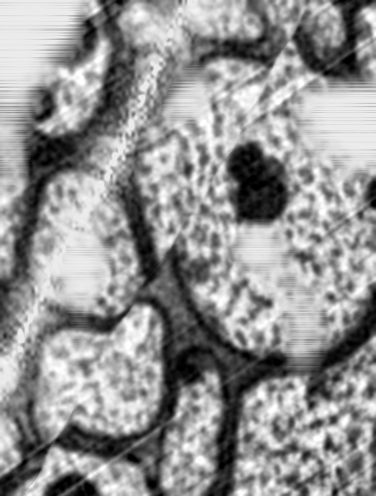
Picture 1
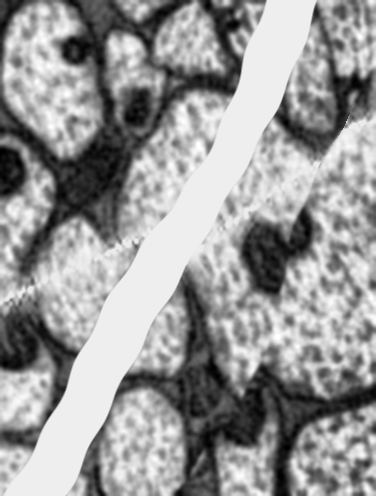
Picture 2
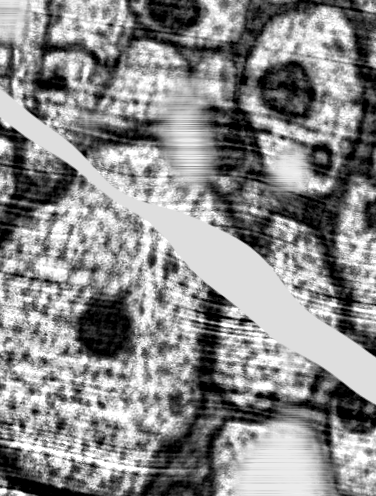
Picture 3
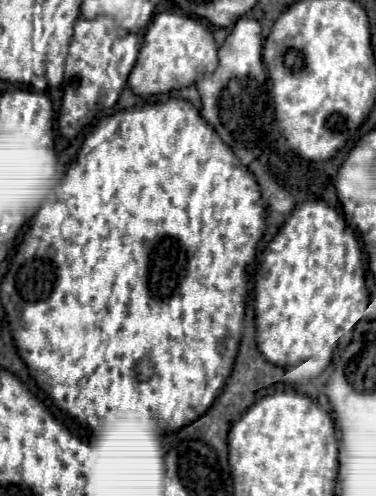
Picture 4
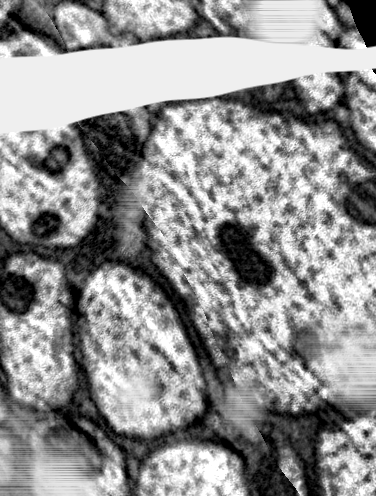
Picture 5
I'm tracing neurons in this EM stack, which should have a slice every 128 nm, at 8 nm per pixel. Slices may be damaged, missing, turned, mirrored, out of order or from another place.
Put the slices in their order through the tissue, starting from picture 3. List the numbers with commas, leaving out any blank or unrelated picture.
3, 1, 5, 4, 2

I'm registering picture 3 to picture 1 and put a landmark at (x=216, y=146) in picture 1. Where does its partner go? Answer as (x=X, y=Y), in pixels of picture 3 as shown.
(x=140, y=242)

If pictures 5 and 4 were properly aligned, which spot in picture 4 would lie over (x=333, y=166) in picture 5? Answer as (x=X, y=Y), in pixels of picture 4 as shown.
(x=49, y=235)

